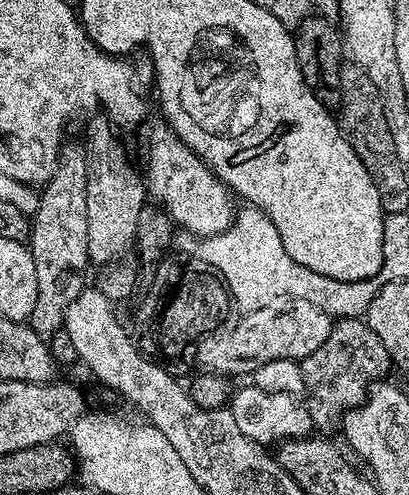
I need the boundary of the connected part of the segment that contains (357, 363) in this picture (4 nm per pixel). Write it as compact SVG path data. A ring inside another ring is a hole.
M343 317L339 325L329 332L327 339L323 339L320 353L312 353L300 362L307 394L303 404L308 407L314 430L321 435L333 435L336 430L338 432L345 415L364 401L370 384L388 378L391 370L387 347L379 343L379 335L371 331L368 323L356 317ZM364 353L367 360L378 360L374 369L365 369L365 361L361 358ZM321 359L325 360L322 365Z

